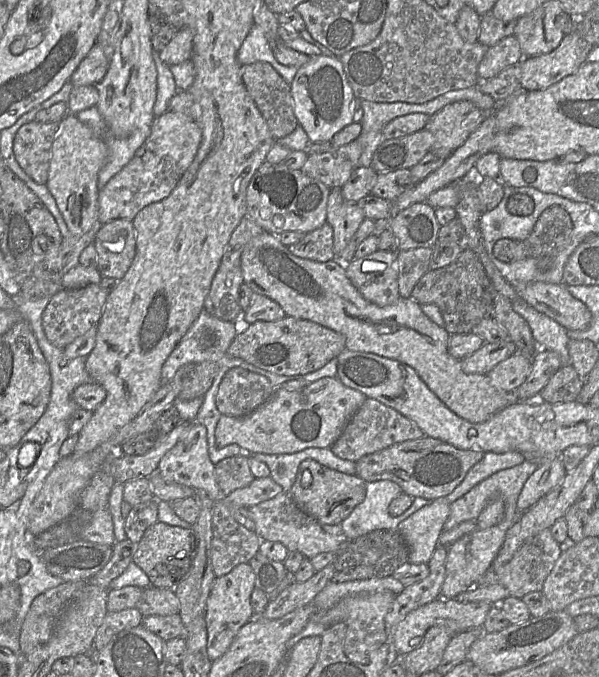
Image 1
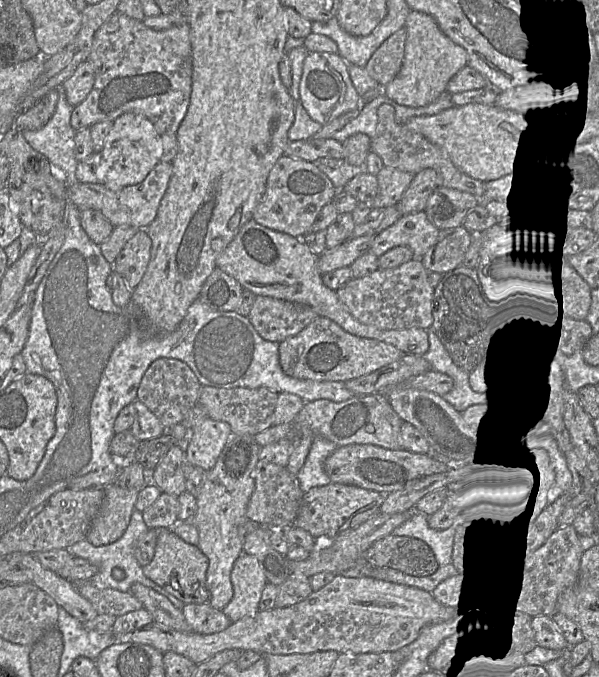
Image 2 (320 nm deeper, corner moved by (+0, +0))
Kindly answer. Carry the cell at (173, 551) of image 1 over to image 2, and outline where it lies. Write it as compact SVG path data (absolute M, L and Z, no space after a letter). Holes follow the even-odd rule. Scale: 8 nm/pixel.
M159 528L155 554L143 572L153 582L174 595L184 603L209 603L210 592L207 587L209 560L196 545L181 539L170 528Z

